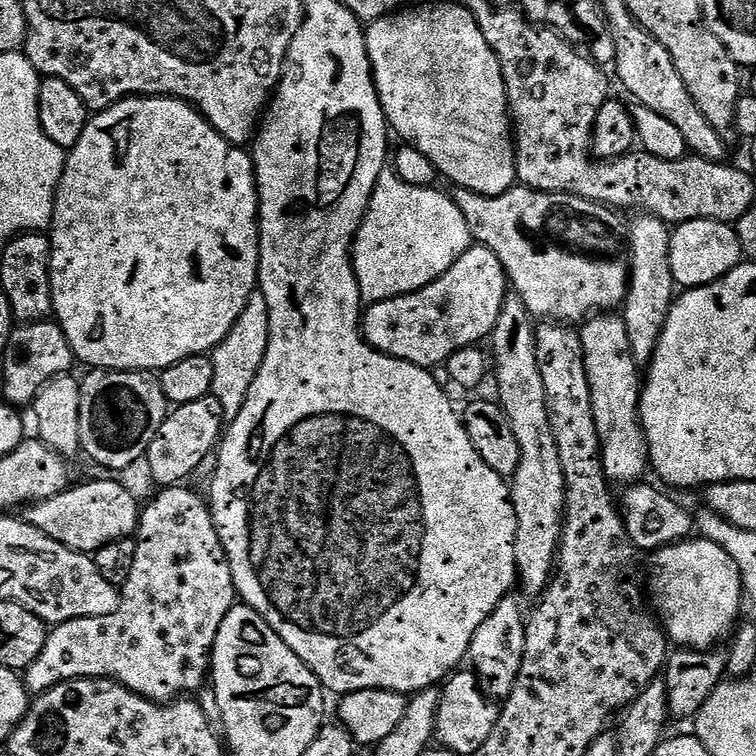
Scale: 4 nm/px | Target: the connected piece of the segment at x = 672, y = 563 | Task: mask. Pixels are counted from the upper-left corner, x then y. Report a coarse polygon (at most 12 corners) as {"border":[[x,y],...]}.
{"border":[[722,546],[651,553],[646,592],[669,641],[712,650],[745,595]]}

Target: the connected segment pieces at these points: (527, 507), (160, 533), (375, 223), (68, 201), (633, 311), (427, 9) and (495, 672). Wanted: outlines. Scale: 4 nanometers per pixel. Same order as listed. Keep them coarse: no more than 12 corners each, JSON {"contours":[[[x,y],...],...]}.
{"contours":[[[505,300],[490,337],[518,438],[510,478],[518,584],[544,595],[568,487],[538,370],[534,317]],[[209,501],[143,505],[118,610],[55,625],[39,694],[199,693],[238,603]],[[386,170],[352,243],[361,301],[434,282],[467,248],[447,191]],[[183,100],[67,153],[52,310],[89,369],[211,353],[256,173]],[[640,214],[628,232],[622,305],[637,366],[652,362],[678,285],[669,225]],[[459,2],[364,33],[389,129],[457,188],[517,183],[495,50]],[[509,594],[474,630],[467,659],[503,702],[526,650],[524,604]]]}

